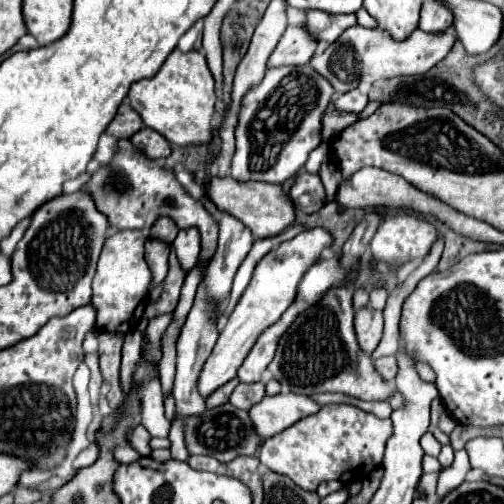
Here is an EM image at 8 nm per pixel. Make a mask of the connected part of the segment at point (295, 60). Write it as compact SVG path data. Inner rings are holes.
M290 25L282 35L280 43L276 45L274 53L268 59L268 67L282 67L282 65L304 65L312 59L316 49L316 41L308 35L302 25Z

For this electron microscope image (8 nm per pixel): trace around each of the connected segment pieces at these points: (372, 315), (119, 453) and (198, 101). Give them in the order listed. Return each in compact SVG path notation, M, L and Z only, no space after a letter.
M370 305L356 311L356 317L354 317L356 337L358 337L360 347L368 355L374 351L374 347L378 345L378 341L382 337L382 325L384 325L382 311L378 311L378 309L370 307Z
M122 445L122 447L118 447L116 449L116 459L120 461L120 463L132 463L132 461L136 461L136 459L140 459L142 455L132 447L132 445Z
M174 49L162 69L152 79L142 79L132 83L128 91L130 105L138 111L144 125L164 135L174 145L188 143L210 143L210 121L214 115L216 93L214 77L206 65L206 57L200 51L182 53Z

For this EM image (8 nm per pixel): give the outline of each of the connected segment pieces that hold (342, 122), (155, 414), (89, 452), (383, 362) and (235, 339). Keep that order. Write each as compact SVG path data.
M330 105L328 111L322 117L322 141L328 143L330 139L334 139L342 129L350 127L352 123L356 123L358 117L360 117L360 113L340 111L334 105Z
M144 381L142 391L142 425L150 431L152 437L168 437L170 421L164 417L164 399L160 391L160 381Z
M90 445L90 447L86 447L86 449L74 459L74 467L88 467L88 465L92 465L92 463L96 461L96 457L98 457L98 447L96 447L96 445Z
M396 355L376 359L376 361L374 361L374 365L376 365L376 369L380 371L380 375L384 375L384 379L392 381L392 379L396 377Z
M314 227L314 229L308 229L300 235L296 235L290 241L280 243L276 249L268 251L260 259L260 263L254 269L254 275L250 279L250 285L242 293L236 309L232 311L224 329L220 331L216 347L202 369L202 375L198 381L198 391L202 393L202 397L208 397L220 385L224 385L226 381L236 377L236 369L240 369L240 363L248 357L252 343L256 343L256 339L262 335L262 331L266 331L266 327L276 323L280 319L280 315L284 315L284 311L294 303L296 287L298 287L300 279L304 277L304 271L308 271L308 267L312 263L318 263L320 253L324 249L332 247L332 243L334 243L334 237L330 231L326 231L324 227Z

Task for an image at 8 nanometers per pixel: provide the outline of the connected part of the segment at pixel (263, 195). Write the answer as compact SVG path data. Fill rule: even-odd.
M212 177L212 183L206 189L206 193L220 211L234 215L246 227L250 227L250 231L256 239L274 237L274 235L286 231L288 227L292 227L296 221L296 207L294 207L290 195L284 191L282 185L256 183L256 181L242 183L242 181L236 181L232 177L224 177L224 179Z

